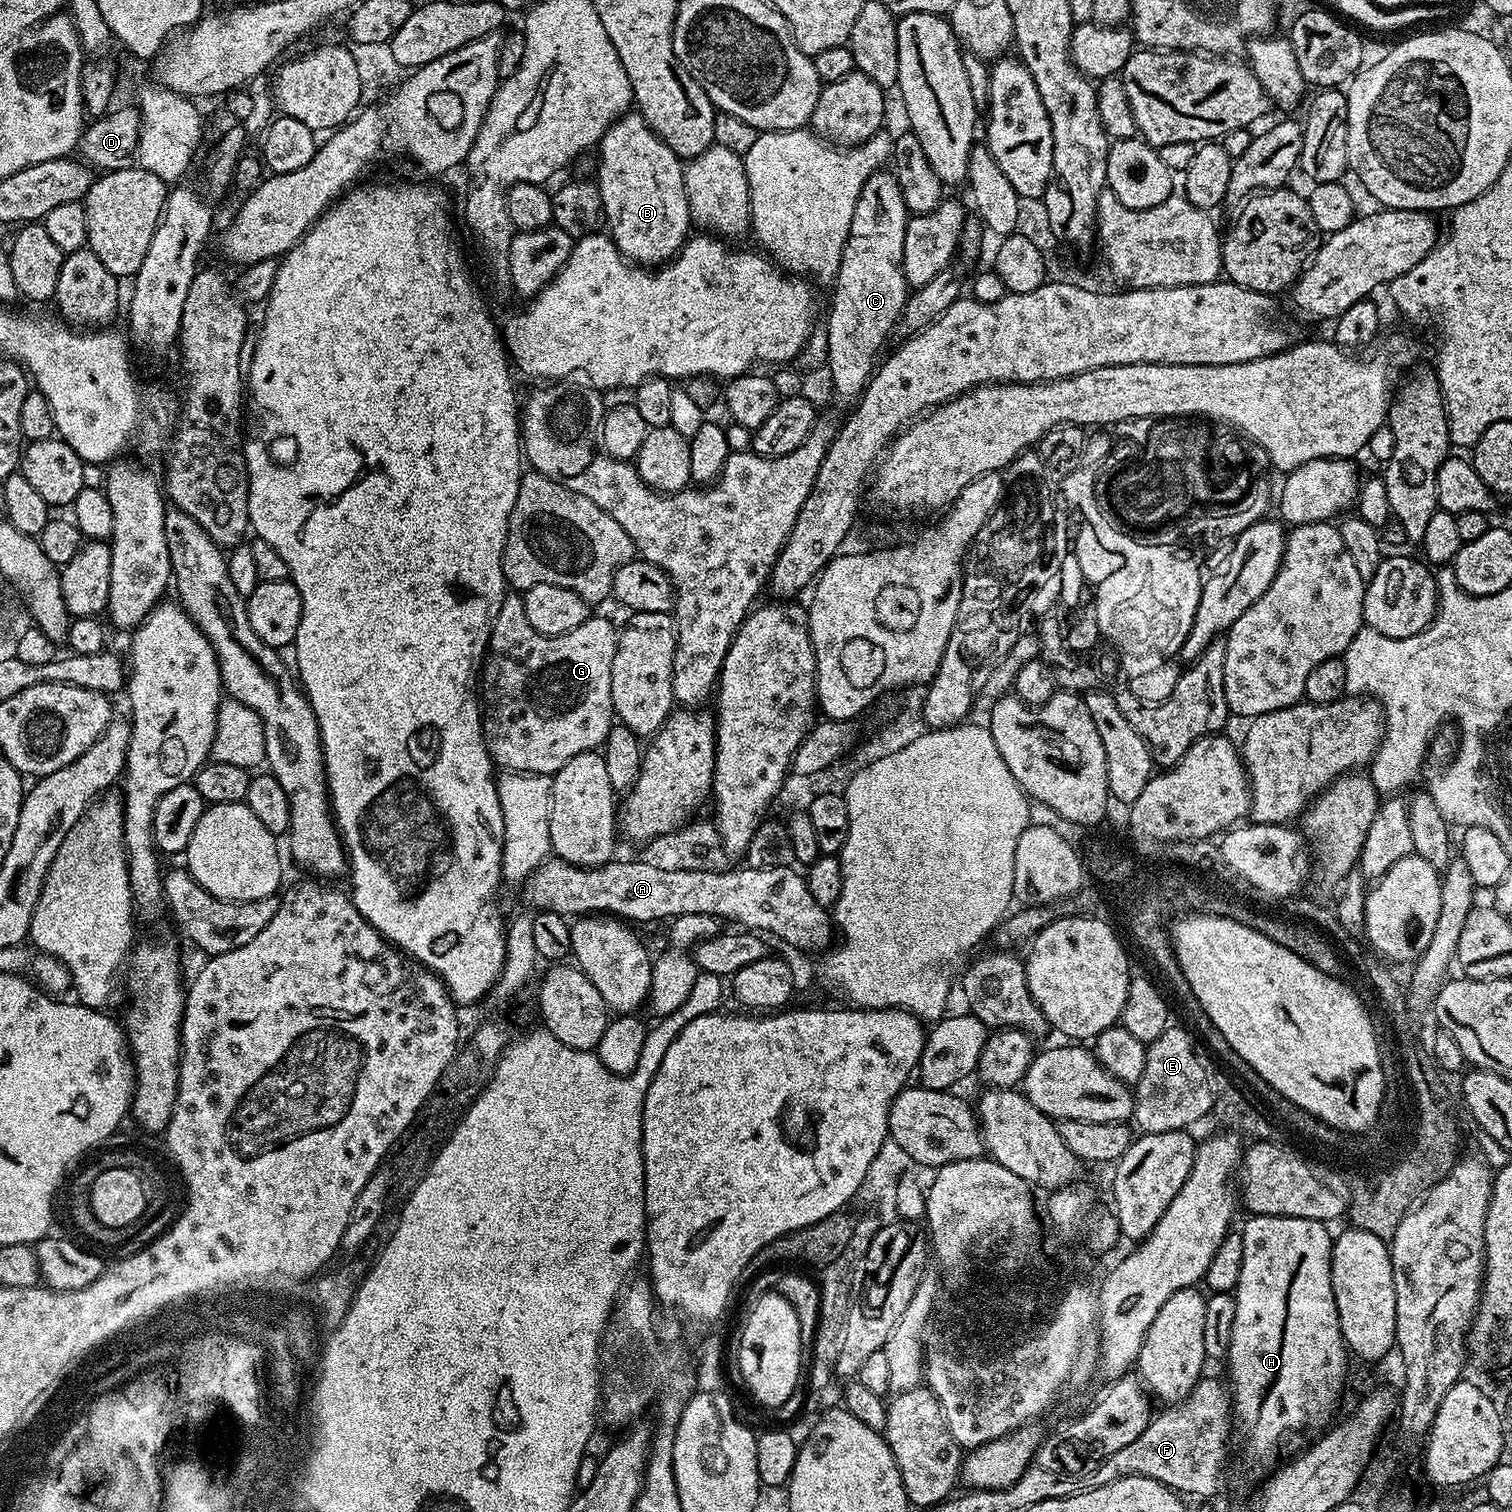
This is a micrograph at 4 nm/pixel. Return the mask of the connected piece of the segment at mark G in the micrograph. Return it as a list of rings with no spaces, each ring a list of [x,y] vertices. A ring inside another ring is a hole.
[[[520,594],[505,595],[502,602],[502,610],[498,610],[498,618],[492,624],[492,636],[488,640],[488,650],[484,653],[484,667],[482,669],[482,715],[484,718],[484,741],[488,747],[488,753],[492,755],[493,765],[509,772],[533,772],[539,776],[556,775],[574,754],[582,754],[599,749],[604,739],[610,734],[614,723],[612,710],[612,695],[610,694],[610,666],[614,666],[614,650],[616,649],[617,625],[612,625],[604,616],[589,615],[582,626],[570,630],[561,636],[543,636],[526,622],[526,610],[524,598]]]

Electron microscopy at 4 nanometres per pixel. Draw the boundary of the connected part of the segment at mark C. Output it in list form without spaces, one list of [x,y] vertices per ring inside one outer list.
[[[891,171],[872,173],[866,186],[862,186],[862,194],[858,194],[854,218],[850,218],[850,234],[830,288],[832,309],[826,325],[826,369],[832,375],[833,390],[849,402],[855,401],[871,380],[885,351],[884,343],[899,325],[900,313],[910,295],[908,279],[902,270],[902,238],[906,238],[909,219],[902,190],[898,190]]]

